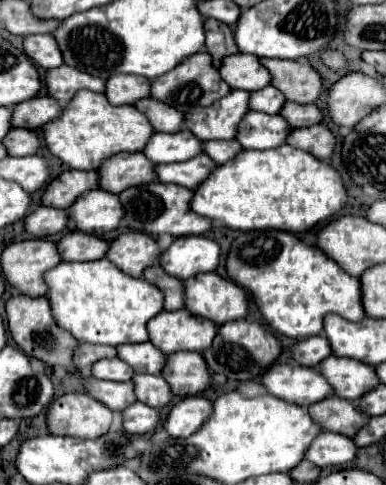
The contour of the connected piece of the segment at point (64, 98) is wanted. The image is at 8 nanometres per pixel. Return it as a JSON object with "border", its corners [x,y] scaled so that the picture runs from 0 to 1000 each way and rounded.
{"border":[[[148,136],[122,148],[117,157],[122,190],[132,202],[153,206],[158,219],[174,219],[189,202],[189,194],[210,181],[241,186],[241,190],[272,190],[272,169],[262,161],[246,161],[225,148],[194,144],[184,136]]]}

